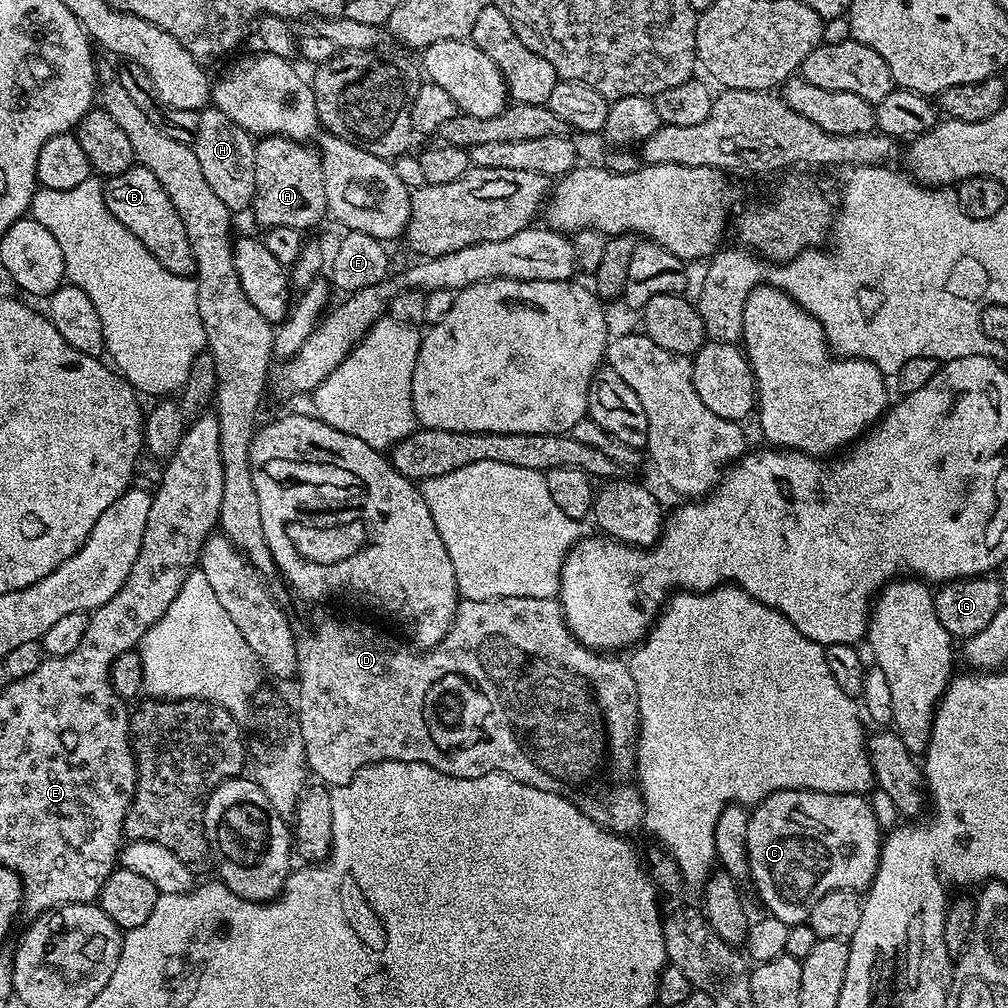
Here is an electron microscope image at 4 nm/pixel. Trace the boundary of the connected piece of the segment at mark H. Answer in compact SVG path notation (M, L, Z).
M209 106L200 112L198 118L198 134L194 138L192 148L196 151L198 163L202 166L202 175L206 178L210 190L218 194L218 199L228 207L228 211L233 214L239 214L240 211L251 209L252 199L256 191L254 190L254 150L256 149L256 140L252 133L247 132L238 122L226 118L222 110L214 106Z

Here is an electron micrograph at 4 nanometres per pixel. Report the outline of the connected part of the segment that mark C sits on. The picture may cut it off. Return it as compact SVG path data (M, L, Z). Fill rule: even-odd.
M782 790L770 794L761 800L759 804L751 809L749 815L749 829L746 835L746 850L748 851L748 875L750 883L756 887L760 900L765 904L767 915L781 919L782 922L791 926L793 924L805 923L818 898L830 894L839 888L849 890L867 890L876 877L876 867L880 864L880 845L882 843L882 831L880 824L876 821L876 812L864 801L865 797L859 792L811 792L810 790Z

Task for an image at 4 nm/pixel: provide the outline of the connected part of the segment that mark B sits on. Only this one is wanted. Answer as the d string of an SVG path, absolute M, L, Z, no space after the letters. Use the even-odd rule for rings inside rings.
M134 166L122 174L107 177L103 186L104 201L110 214L114 214L114 218L118 218L118 222L122 222L122 226L126 226L126 230L130 230L130 234L134 234L134 238L138 238L138 242L142 242L142 246L170 270L170 274L192 276L195 273L194 250L190 250L186 226L182 226L174 202L170 202L166 190L162 190L162 182L158 182L150 170Z

